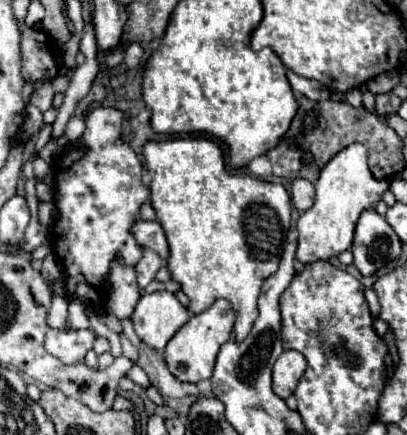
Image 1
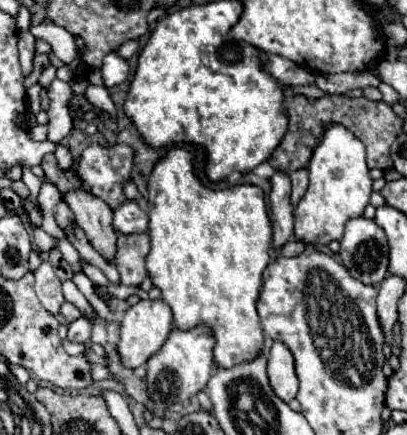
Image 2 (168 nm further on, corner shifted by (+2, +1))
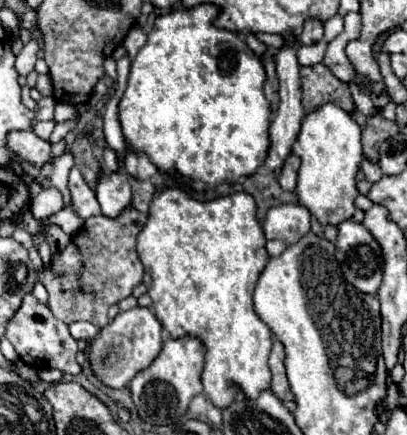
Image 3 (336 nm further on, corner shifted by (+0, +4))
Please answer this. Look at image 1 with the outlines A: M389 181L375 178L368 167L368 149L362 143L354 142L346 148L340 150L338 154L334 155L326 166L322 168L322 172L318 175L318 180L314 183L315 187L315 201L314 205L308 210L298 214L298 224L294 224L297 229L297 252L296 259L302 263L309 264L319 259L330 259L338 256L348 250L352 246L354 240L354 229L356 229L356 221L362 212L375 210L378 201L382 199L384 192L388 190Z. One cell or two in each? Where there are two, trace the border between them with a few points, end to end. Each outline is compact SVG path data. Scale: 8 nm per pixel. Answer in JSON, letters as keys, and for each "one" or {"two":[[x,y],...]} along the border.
{"A":"one"}

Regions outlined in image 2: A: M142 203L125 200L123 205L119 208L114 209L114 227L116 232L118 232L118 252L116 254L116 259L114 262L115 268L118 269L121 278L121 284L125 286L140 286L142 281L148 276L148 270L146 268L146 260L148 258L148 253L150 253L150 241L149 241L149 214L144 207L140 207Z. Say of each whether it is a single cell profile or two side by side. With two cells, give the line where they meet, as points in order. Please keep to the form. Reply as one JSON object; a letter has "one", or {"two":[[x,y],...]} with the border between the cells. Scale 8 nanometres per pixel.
{"A":{"two":[[119,234],[138,234],[142,232],[148,234]]}}

